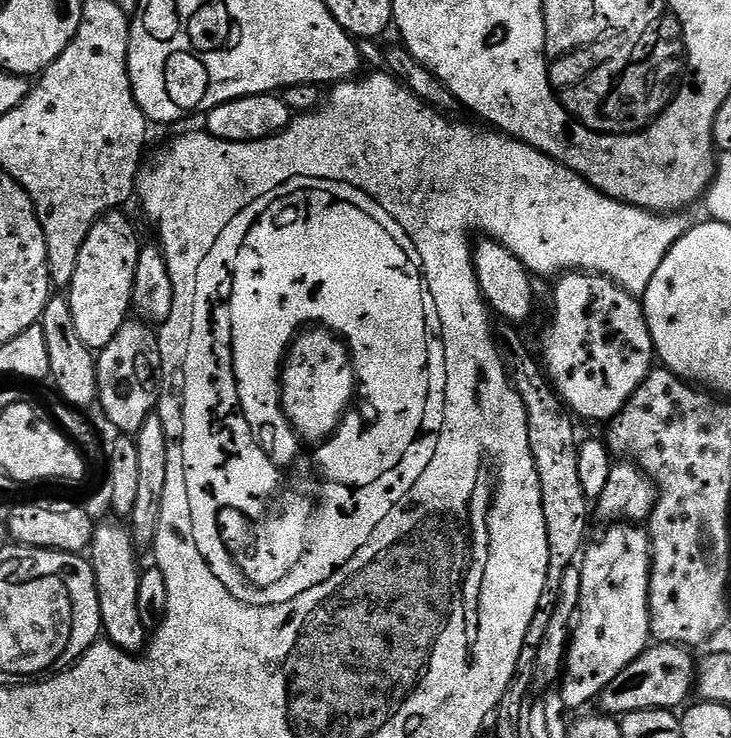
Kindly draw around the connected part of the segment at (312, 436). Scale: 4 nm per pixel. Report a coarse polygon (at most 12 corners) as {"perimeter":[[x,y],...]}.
{"perimeter":[[318,326],[285,355],[281,408],[329,439],[354,395],[347,345]]}

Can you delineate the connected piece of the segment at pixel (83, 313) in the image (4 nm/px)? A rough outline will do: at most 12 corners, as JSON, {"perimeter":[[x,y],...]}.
{"perimeter":[[122,213],[86,234],[66,292],[104,348],[132,312],[142,244]]}

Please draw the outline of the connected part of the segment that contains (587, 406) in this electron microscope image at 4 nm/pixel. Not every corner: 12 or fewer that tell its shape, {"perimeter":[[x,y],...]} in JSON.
{"perimeter":[[565,272],[543,369],[611,422],[654,367],[643,303]]}

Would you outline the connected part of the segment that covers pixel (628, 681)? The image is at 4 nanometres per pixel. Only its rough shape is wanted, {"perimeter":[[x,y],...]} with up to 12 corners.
{"perimeter":[[653,643],[600,692],[599,711],[676,710],[694,692],[694,659]]}

